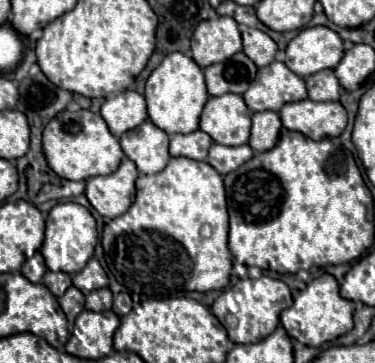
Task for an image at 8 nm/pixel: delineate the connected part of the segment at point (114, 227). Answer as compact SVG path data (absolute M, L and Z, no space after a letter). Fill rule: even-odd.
M170 158L168 166L152 176L138 176L136 180L136 200L130 206L128 212L124 212L122 216L110 220L104 226L102 232L102 246L104 246L104 258L106 264L110 268L110 272L116 276L116 280L126 286L130 290L130 294L138 296L138 298L174 298L174 292L184 292L184 290L198 290L198 292L208 292L208 290L222 290L228 286L230 282L230 272L232 272L232 254L228 250L228 208L226 208L226 192L224 192L224 184L222 184L222 176L218 172L214 172L214 168L210 168L210 164L206 162L198 162L192 158ZM208 224L212 228L212 236L204 238L200 234L200 228Z

